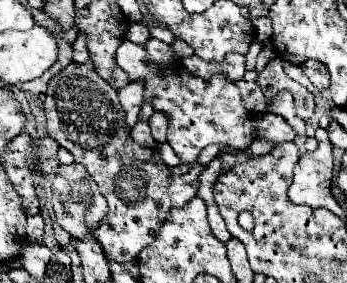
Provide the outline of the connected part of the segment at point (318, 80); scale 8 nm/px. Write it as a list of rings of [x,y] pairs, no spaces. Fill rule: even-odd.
[[[309,60],[309,62],[305,62],[301,68],[303,68],[305,76],[309,78],[315,88],[319,88],[319,90],[329,88],[329,70],[327,70],[325,64],[315,62],[315,60]]]

